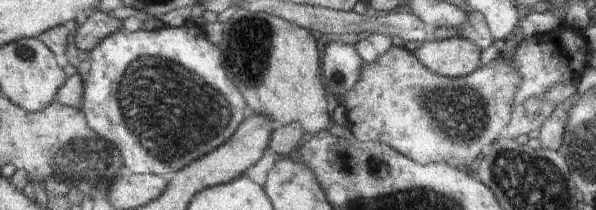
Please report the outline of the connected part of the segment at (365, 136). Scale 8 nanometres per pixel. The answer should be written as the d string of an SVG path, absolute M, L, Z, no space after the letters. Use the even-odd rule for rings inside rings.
M392 46L376 62L364 64L361 78L340 96L340 101L346 108L347 126L358 141L389 145L419 164L447 162L451 166L469 166L481 154L483 146L493 144L499 134L505 134L519 81L519 73L507 56L500 57L496 66L481 64L470 75L449 78L423 66L414 51Z

